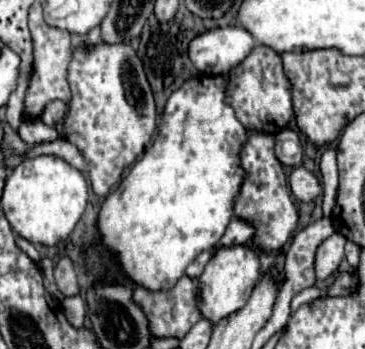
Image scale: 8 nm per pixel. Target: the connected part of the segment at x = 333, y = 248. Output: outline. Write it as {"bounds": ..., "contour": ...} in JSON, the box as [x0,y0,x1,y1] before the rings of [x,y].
{"bounds":[314,232,346,280],"contour":[[[334,232],[318,246],[316,260],[314,260],[314,270],[318,280],[326,280],[338,268],[340,260],[344,258],[344,244],[346,244],[346,238]]]}

